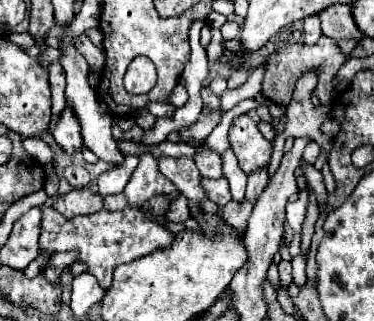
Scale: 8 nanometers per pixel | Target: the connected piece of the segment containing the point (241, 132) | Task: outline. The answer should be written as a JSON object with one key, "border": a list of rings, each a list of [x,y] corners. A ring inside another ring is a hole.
{"border":[[[239,115],[233,121],[229,129],[229,143],[245,173],[253,173],[267,165],[273,153],[273,143],[261,135],[257,123],[247,115]]]}

